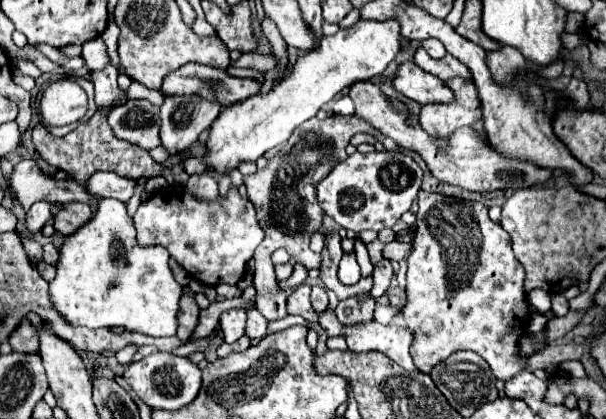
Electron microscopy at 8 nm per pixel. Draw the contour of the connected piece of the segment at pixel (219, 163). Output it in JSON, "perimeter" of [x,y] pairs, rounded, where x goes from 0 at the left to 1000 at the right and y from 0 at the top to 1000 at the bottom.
{"perimeter":[[[594,45],[571,74],[558,74],[548,88],[531,88],[531,107],[521,122],[495,131],[475,189],[462,193],[449,217],[370,255],[347,303],[347,327],[340,341],[347,365],[340,375],[307,379],[304,408],[310,418],[337,413],[340,394],[350,394],[360,408],[376,408],[380,399],[389,399],[393,384],[422,384],[442,356],[469,346],[482,322],[485,303],[518,279],[525,260],[561,222],[568,208],[578,208],[584,193],[594,189],[614,189],[620,179],[630,179],[640,150],[657,131],[657,122],[660,122],[657,50]]]}

